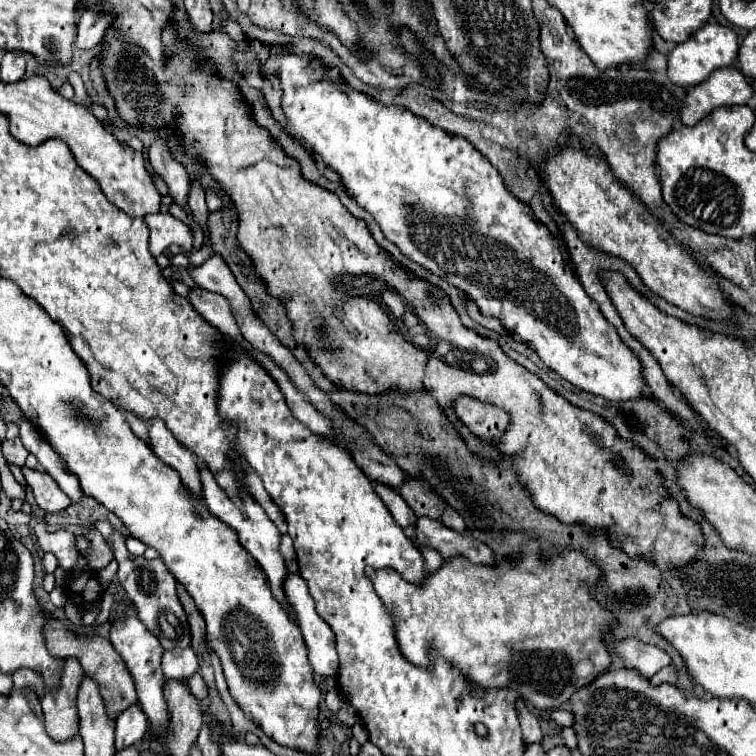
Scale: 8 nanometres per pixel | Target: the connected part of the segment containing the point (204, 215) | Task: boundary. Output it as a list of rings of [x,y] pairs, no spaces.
[[[190,181],[188,205],[190,205],[192,215],[198,221],[198,225],[204,227],[206,221],[208,221],[208,209],[206,209],[206,201],[204,201],[204,187],[202,187],[200,181]]]

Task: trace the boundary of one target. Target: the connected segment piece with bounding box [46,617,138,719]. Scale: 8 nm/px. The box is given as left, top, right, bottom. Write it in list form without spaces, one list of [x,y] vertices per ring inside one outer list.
[[[48,617],[46,619],[46,643],[48,643],[48,649],[50,649],[52,655],[76,657],[82,663],[86,675],[98,683],[100,695],[102,695],[102,701],[106,705],[106,713],[108,713],[110,719],[116,719],[124,709],[138,703],[138,693],[136,693],[132,676],[122,657],[114,651],[112,643],[108,639],[98,637],[98,635],[94,635],[94,637],[76,637],[74,633],[66,631],[64,625],[58,619]]]

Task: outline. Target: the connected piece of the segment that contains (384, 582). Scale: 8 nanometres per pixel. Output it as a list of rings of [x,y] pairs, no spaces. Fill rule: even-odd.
[[[528,541],[524,555],[512,563],[502,561],[494,567],[472,565],[470,561],[456,557],[444,563],[444,567],[424,579],[424,585],[412,585],[404,581],[394,569],[366,569],[366,575],[374,583],[378,597],[394,613],[396,641],[402,655],[418,667],[428,667],[428,649],[434,647],[440,655],[460,669],[468,681],[480,687],[512,687],[524,701],[530,701],[538,709],[564,707],[572,693],[586,687],[610,665],[608,647],[602,643],[600,633],[610,631],[612,615],[606,613],[590,595],[590,585],[598,579],[598,567],[590,563],[582,553],[568,551],[550,561],[540,561],[540,543]]]

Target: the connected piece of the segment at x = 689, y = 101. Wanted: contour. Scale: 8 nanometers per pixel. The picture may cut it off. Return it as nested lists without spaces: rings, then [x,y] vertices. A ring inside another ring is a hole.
[[[730,65],[730,69],[718,69],[718,73],[706,77],[698,89],[686,91],[680,119],[684,125],[696,125],[716,107],[746,105],[752,93],[750,83],[738,71],[738,67]]]

